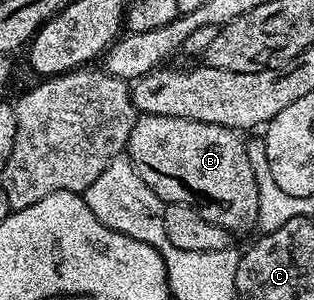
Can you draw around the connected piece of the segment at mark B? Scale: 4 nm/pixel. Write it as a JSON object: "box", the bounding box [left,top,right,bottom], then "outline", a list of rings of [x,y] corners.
{"box":[125,115,257,235],"outline":[[[142,115],[132,127],[125,152],[136,167],[140,179],[160,200],[171,205],[193,205],[201,217],[216,227],[224,227],[231,235],[246,233],[257,226],[257,181],[249,163],[247,142],[233,129],[216,123],[200,123],[196,119],[180,119],[168,115]]]}

